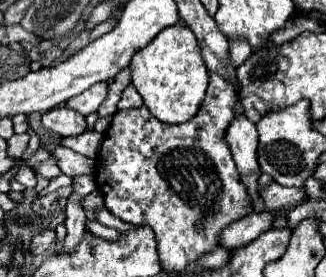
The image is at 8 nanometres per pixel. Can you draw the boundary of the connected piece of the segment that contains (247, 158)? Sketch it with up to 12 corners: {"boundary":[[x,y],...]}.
{"boundary":[[234,117],[226,143],[240,173],[260,171],[258,133],[246,117]]}

